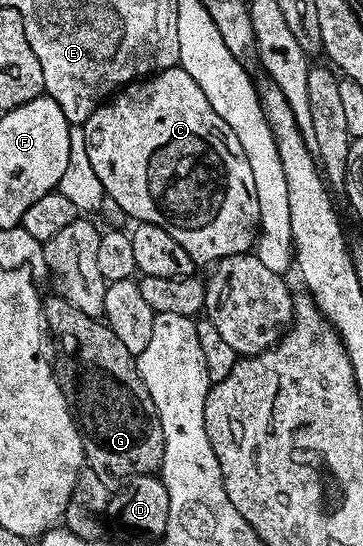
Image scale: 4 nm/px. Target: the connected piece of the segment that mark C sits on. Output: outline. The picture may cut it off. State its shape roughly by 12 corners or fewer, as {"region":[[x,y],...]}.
{"region":[[181,66],[81,127],[102,189],[199,265],[255,247],[248,154]]}

